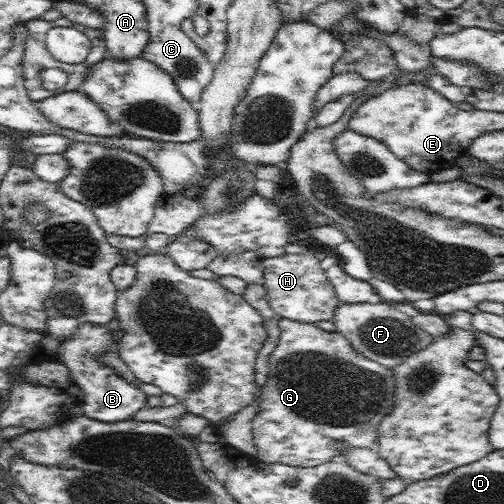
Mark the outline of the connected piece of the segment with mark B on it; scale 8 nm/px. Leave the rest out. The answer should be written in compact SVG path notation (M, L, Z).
M84 323L71 336L61 341L58 362L69 368L76 384L83 390L84 415L102 422L120 422L134 418L135 412L147 404L147 394L122 379L114 369L96 361L96 356L116 349L116 340L106 325Z

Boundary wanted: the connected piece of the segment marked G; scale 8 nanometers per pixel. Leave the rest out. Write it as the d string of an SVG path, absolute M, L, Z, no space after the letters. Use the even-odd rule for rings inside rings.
M283 317L280 318L279 327L281 335L269 358L268 378L259 390L260 402L253 420L256 458L268 464L279 462L310 468L341 454L341 450L335 448L336 441L345 442L345 449L370 448L377 444L377 428L394 406L393 369L360 354L338 331L326 332L314 323L297 322Z

